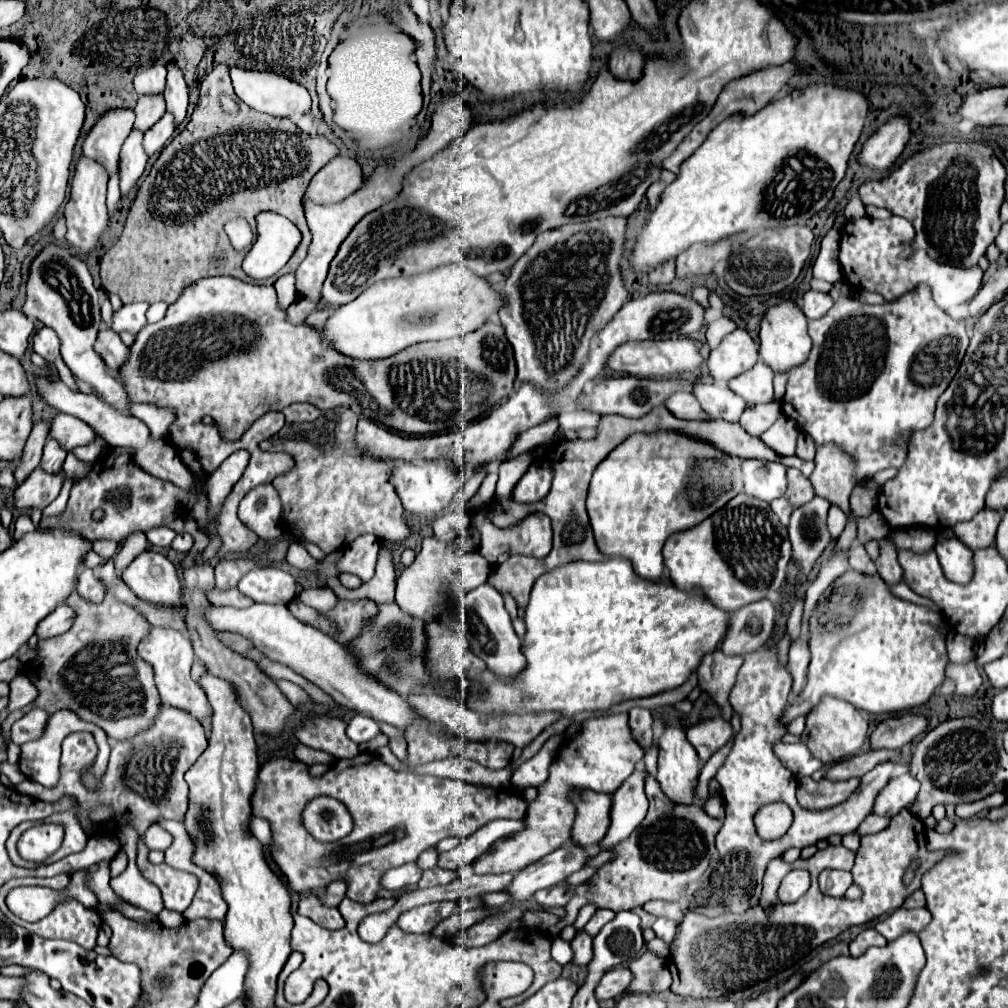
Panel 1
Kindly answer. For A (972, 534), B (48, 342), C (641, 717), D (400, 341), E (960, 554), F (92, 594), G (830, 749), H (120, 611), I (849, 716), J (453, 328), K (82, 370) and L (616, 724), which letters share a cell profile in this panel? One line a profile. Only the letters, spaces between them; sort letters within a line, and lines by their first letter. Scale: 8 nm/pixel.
A
B
C
D J
E
F
G I
H
K
L

